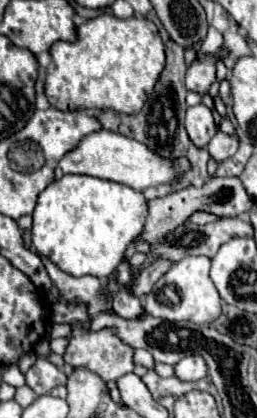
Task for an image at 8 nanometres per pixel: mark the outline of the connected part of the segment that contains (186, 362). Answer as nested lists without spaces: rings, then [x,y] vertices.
[[[186,356],[176,364],[176,376],[180,380],[200,380],[208,376],[208,368],[206,362],[202,360],[202,356]]]

